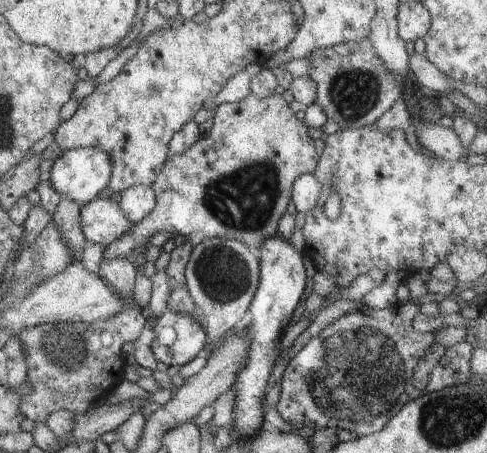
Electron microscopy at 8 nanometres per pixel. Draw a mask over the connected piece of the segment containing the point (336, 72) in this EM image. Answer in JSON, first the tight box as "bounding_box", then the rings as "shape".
{"bounding_box":[305,37,405,130],"shape":[[[368,37],[357,43],[349,41],[333,47],[315,49],[305,59],[311,62],[308,77],[316,84],[315,103],[341,130],[357,130],[370,126],[403,97],[405,87],[401,87],[397,75],[393,75],[385,67]]]}

